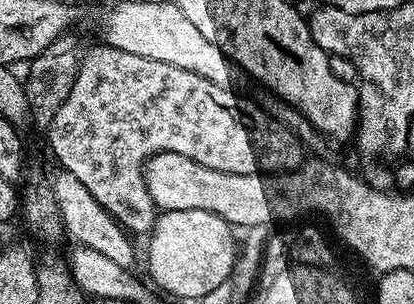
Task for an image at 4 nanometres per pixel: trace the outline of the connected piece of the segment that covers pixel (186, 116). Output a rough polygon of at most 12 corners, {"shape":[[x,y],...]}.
{"shape":[[103,42],[48,124],[129,233],[160,152],[284,174],[300,144],[235,91]]}

